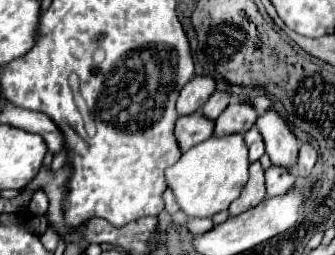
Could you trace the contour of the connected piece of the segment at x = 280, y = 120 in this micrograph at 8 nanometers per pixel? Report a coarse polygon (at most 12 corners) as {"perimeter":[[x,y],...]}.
{"perimeter":[[279,112],[257,118],[255,128],[277,166],[293,168],[299,140]]}

